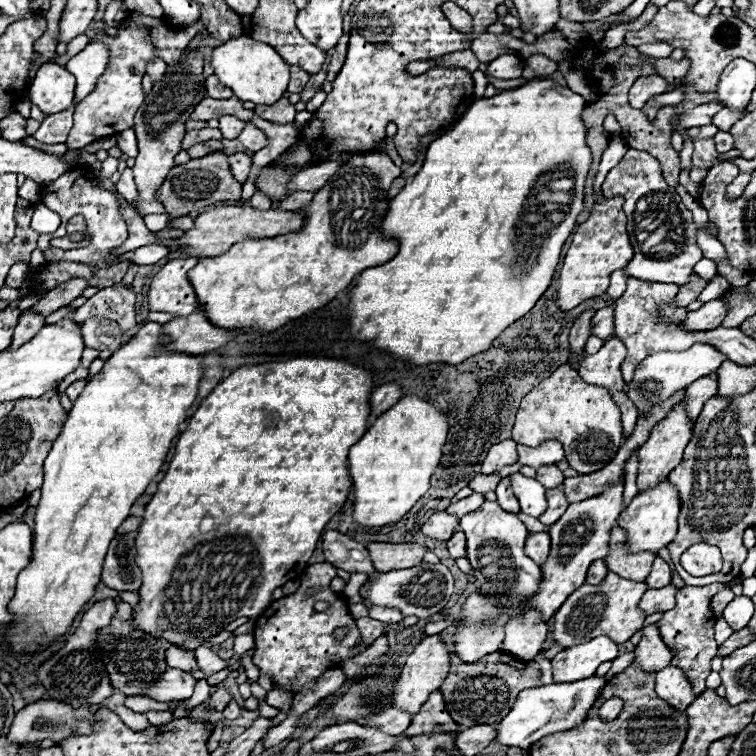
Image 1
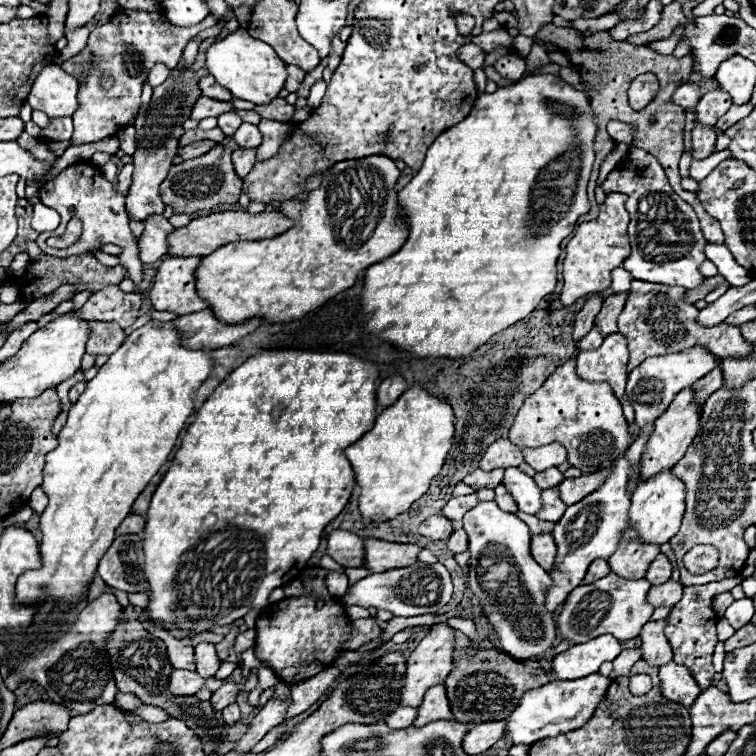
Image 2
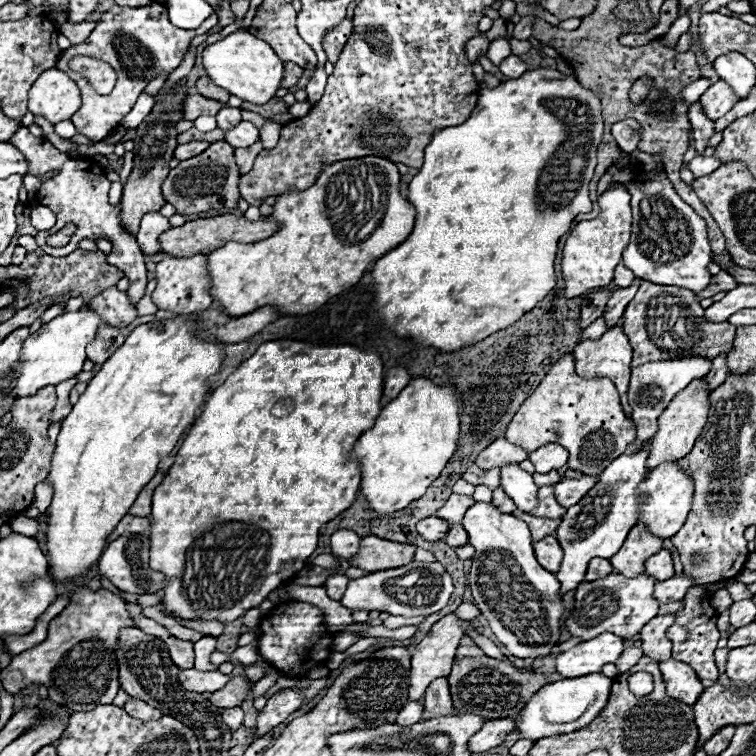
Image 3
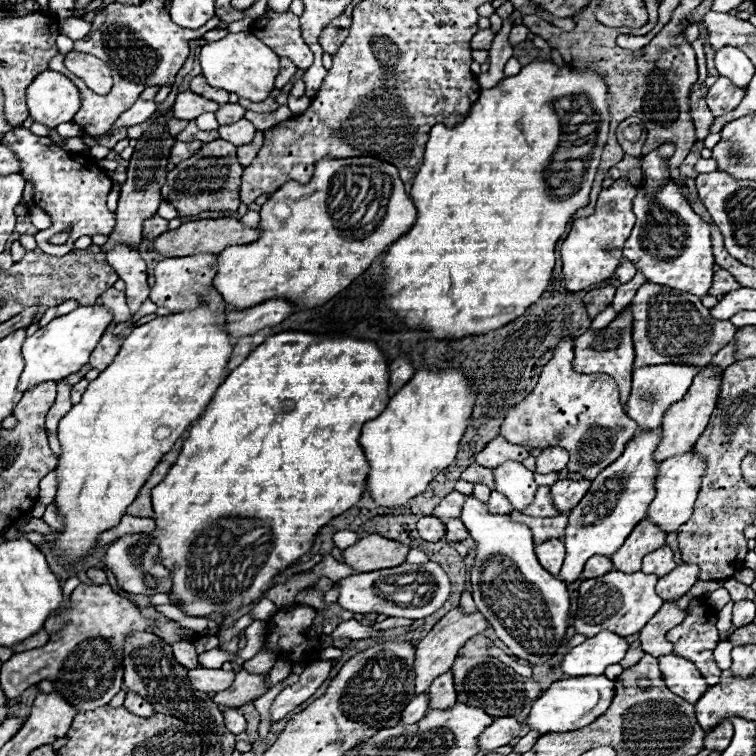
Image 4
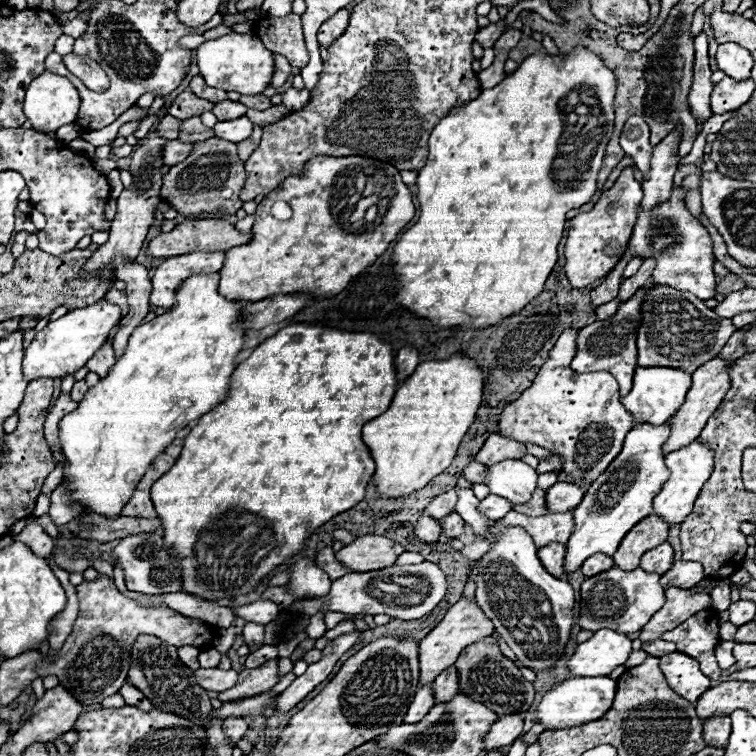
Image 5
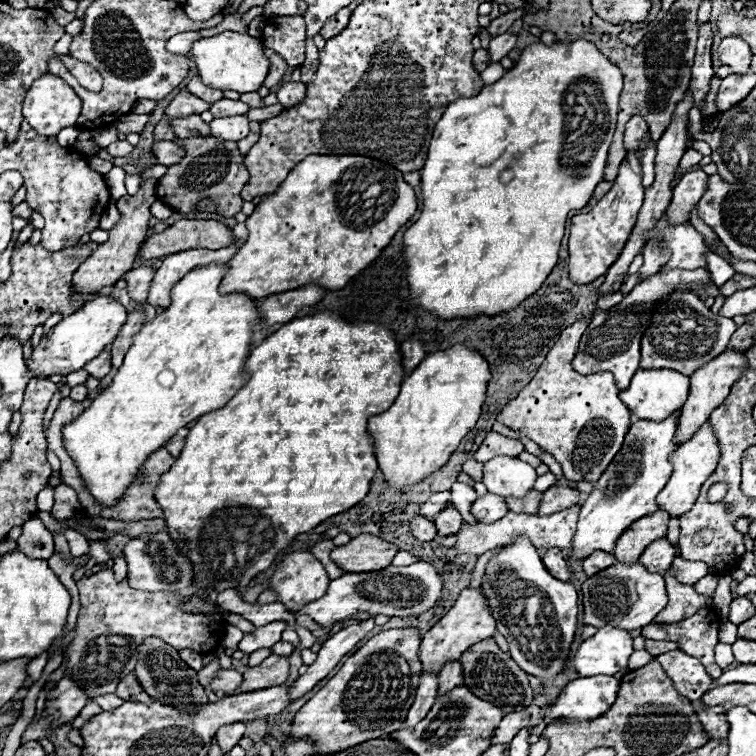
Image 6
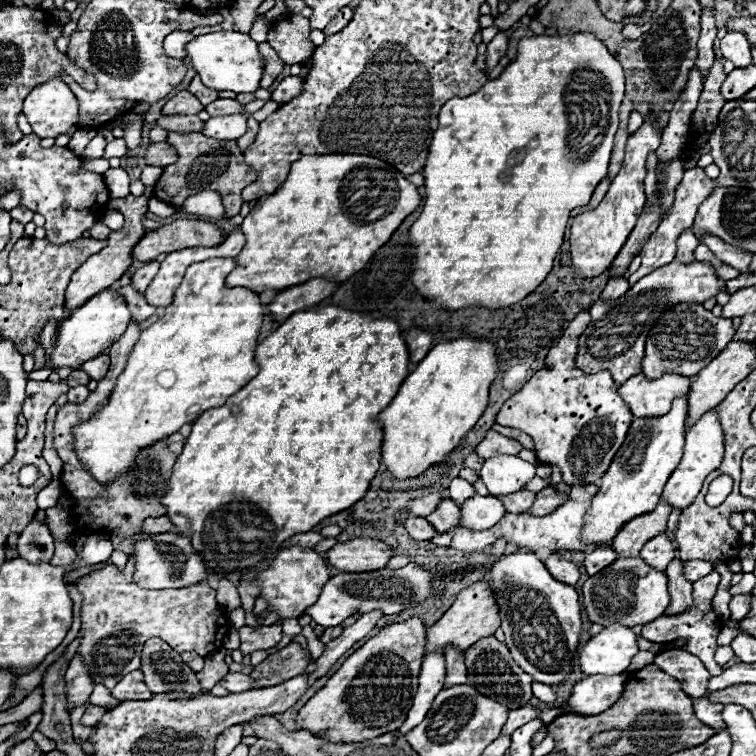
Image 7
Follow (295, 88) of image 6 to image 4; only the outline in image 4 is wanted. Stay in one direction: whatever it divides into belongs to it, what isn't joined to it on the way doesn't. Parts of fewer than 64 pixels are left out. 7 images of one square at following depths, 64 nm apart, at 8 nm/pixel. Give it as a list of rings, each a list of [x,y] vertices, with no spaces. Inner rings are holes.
[[[290,96],[290,100],[288,100],[288,108],[292,110],[294,116],[306,112],[308,106],[310,106],[310,98],[308,98],[308,96],[302,96],[302,98],[294,98],[294,96]]]

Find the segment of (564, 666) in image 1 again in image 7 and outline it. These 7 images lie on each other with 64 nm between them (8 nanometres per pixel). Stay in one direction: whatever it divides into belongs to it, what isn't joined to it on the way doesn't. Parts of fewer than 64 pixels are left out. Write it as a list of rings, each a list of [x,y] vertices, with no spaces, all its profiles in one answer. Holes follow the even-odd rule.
[[[610,624],[580,648],[578,666],[586,676],[614,676],[628,670],[636,652],[638,646],[634,632],[626,626]]]

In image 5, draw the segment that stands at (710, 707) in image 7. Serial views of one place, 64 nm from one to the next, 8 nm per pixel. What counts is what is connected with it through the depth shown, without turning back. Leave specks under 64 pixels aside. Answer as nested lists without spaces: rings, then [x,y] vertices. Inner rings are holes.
[[[714,716],[704,722],[704,742],[716,744],[716,748],[726,748],[730,736],[730,720],[728,716]]]

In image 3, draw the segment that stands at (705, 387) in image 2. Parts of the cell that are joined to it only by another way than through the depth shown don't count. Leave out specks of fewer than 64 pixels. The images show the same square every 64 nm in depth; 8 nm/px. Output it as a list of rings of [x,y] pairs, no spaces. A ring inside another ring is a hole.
[[[716,356],[712,360],[712,370],[704,376],[704,382],[708,384],[710,392],[726,380],[726,374],[728,374],[728,370],[726,370],[726,356]]]

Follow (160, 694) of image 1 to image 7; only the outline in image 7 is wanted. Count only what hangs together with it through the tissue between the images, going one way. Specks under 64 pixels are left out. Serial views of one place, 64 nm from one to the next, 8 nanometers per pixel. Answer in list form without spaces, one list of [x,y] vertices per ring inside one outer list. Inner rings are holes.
[[[228,672],[228,676],[224,676],[218,684],[224,686],[228,692],[246,692],[254,688],[254,680],[242,672]]]

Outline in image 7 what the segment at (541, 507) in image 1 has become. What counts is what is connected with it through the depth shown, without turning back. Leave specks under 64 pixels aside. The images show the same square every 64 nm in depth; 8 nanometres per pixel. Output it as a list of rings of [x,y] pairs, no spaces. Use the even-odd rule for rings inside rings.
[[[506,454],[484,460],[484,466],[480,470],[480,480],[494,496],[522,492],[528,480],[532,480],[534,476],[536,476],[534,464],[518,456],[506,456]]]

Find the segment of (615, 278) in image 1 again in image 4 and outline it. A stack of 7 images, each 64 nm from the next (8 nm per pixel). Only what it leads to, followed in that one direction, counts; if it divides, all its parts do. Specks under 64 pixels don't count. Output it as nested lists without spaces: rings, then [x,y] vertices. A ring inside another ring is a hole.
[[[622,260],[620,266],[618,266],[618,270],[616,270],[616,280],[618,280],[620,284],[624,284],[624,282],[630,280],[634,274],[636,274],[636,268],[634,268],[628,260]]]

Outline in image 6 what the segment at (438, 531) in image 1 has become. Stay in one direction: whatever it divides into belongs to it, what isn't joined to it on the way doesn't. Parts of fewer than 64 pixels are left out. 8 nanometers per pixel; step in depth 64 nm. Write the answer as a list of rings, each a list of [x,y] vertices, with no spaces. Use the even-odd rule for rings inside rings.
[[[414,516],[410,522],[410,528],[412,528],[414,538],[418,538],[418,540],[434,540],[438,536],[434,522],[426,516]]]

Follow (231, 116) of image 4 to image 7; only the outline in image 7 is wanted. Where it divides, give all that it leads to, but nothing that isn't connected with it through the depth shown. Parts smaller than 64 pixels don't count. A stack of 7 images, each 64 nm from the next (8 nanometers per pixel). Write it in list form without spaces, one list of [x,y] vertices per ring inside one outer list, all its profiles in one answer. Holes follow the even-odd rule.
[[[218,98],[212,104],[208,104],[204,110],[210,116],[220,116],[220,114],[226,116],[226,114],[232,114],[232,112],[242,112],[244,106],[240,102],[236,102],[236,100],[230,100],[230,98]]]

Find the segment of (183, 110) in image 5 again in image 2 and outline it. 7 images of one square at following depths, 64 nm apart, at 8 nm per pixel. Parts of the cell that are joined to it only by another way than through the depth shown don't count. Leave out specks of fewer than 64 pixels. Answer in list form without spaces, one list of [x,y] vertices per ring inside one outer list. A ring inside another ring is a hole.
[[[200,96],[200,100],[192,108],[192,120],[204,120],[204,118],[216,118],[220,112],[234,112],[232,102],[222,102],[222,100],[208,100]]]

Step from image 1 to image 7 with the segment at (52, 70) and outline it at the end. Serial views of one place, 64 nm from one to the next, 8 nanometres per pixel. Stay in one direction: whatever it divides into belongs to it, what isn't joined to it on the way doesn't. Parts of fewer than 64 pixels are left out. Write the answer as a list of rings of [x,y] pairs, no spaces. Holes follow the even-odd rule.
[[[48,80],[32,88],[24,100],[24,116],[34,134],[40,138],[56,138],[64,132],[78,130],[78,100],[60,80]]]

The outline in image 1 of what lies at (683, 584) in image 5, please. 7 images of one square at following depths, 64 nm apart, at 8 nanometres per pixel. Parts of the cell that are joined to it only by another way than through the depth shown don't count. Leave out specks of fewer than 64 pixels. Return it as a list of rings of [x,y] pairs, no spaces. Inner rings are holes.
[[[672,584],[660,588],[660,590],[648,590],[644,592],[640,600],[640,610],[650,616],[654,612],[666,612],[668,608],[676,606],[676,588]]]

